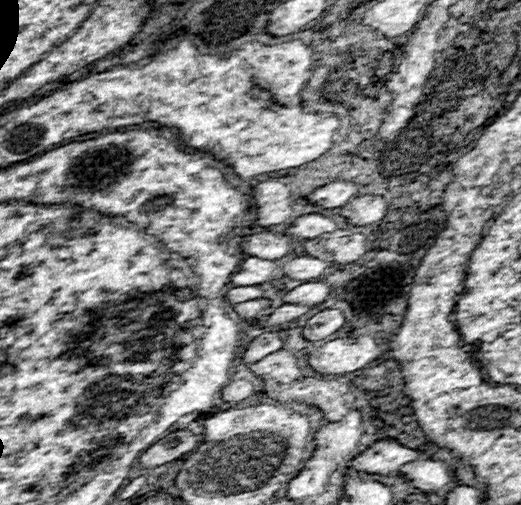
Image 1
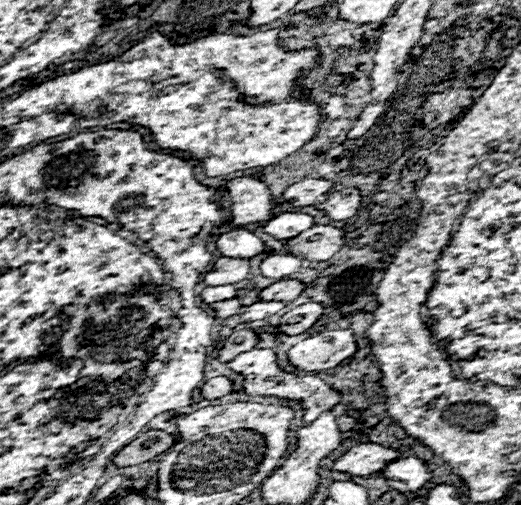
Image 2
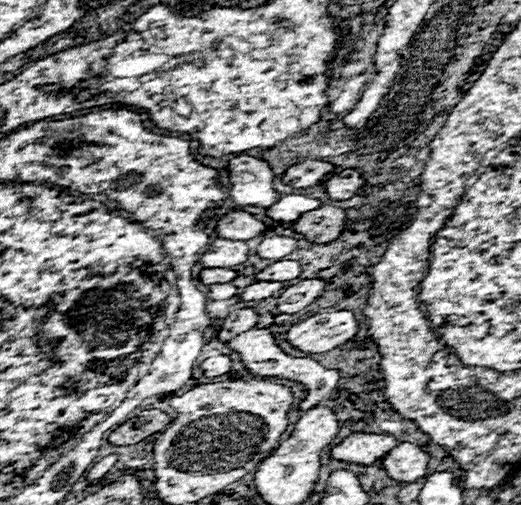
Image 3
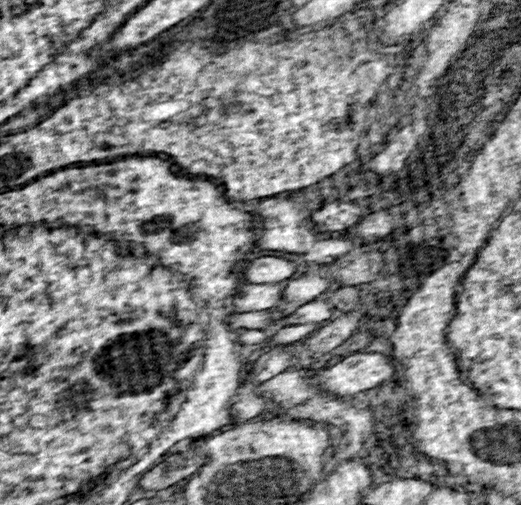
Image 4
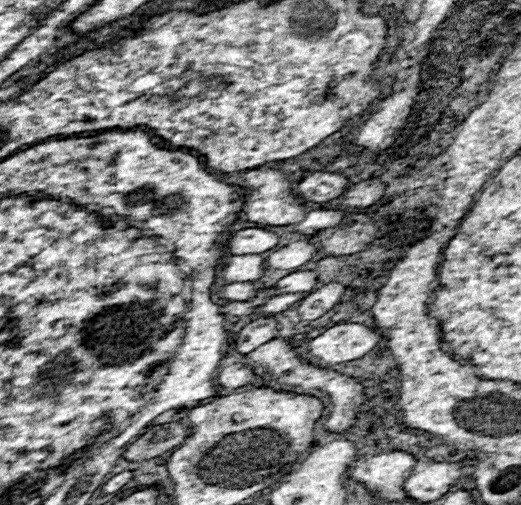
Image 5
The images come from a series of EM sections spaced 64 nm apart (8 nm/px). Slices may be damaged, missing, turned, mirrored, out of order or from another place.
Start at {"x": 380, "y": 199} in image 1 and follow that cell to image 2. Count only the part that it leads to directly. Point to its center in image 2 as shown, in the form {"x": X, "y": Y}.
{"x": 343, "y": 205}

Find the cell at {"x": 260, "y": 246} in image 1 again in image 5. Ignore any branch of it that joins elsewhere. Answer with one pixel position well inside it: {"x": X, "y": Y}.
{"x": 254, "y": 241}

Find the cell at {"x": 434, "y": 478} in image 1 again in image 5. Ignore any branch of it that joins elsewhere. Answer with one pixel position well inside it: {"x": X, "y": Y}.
{"x": 433, "y": 484}

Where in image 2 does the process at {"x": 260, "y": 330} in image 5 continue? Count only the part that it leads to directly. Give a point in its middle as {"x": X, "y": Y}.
{"x": 241, "y": 341}

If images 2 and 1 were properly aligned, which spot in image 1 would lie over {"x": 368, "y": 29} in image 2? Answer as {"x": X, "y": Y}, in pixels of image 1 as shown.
{"x": 402, "y": 31}

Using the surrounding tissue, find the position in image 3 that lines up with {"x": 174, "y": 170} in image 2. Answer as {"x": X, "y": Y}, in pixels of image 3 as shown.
{"x": 169, "y": 152}

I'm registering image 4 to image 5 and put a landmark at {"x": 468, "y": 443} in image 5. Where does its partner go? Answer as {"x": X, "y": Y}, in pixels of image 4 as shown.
{"x": 486, "y": 472}

